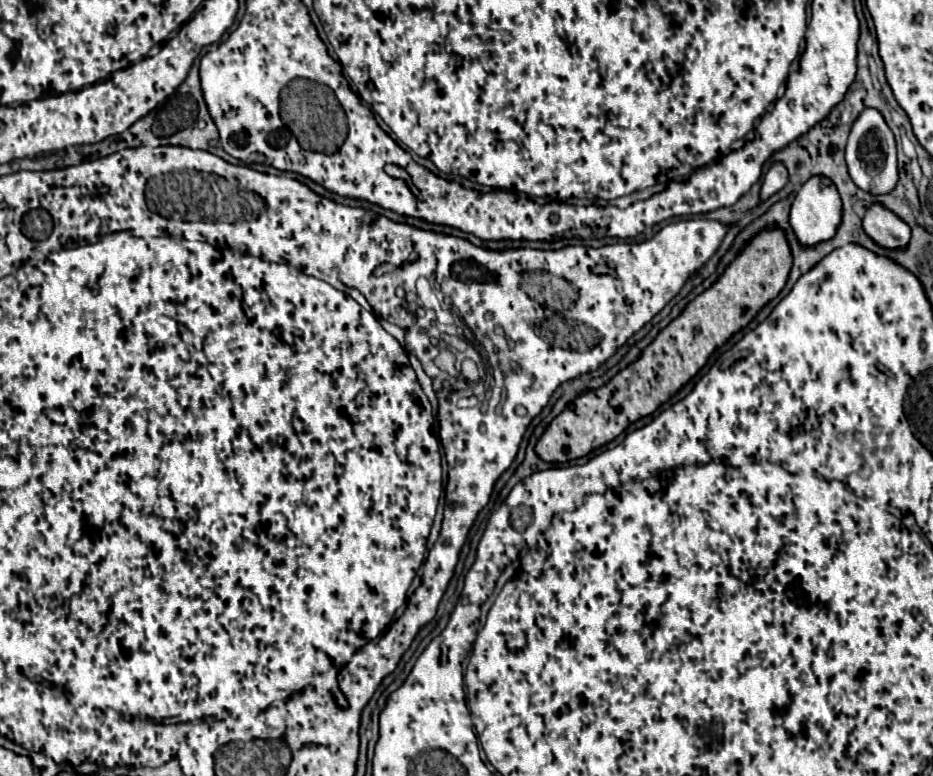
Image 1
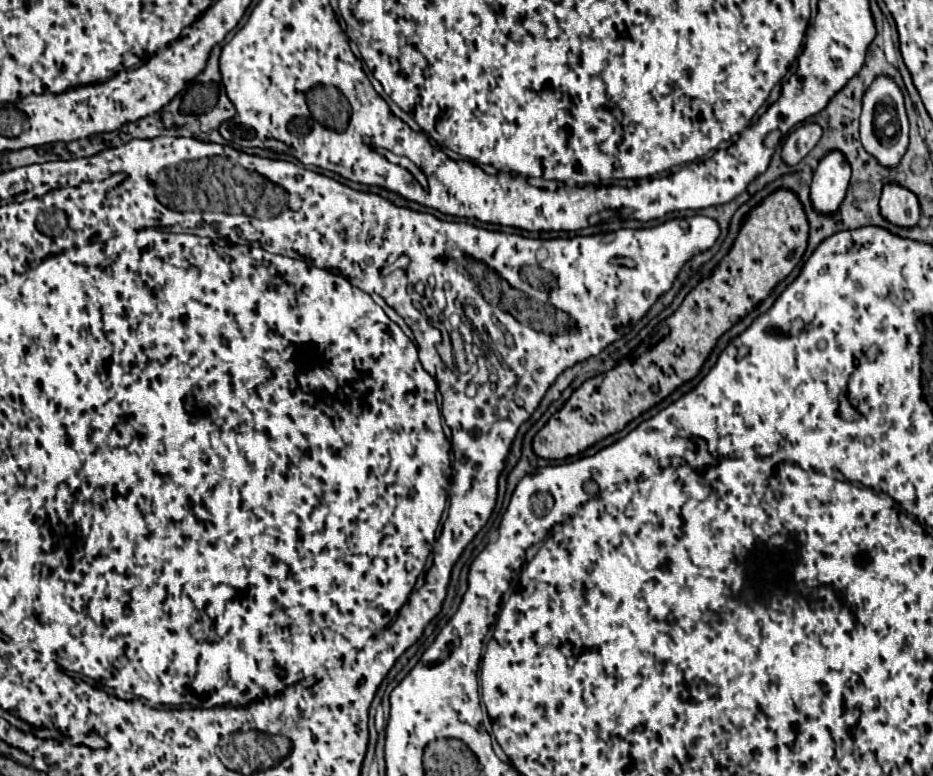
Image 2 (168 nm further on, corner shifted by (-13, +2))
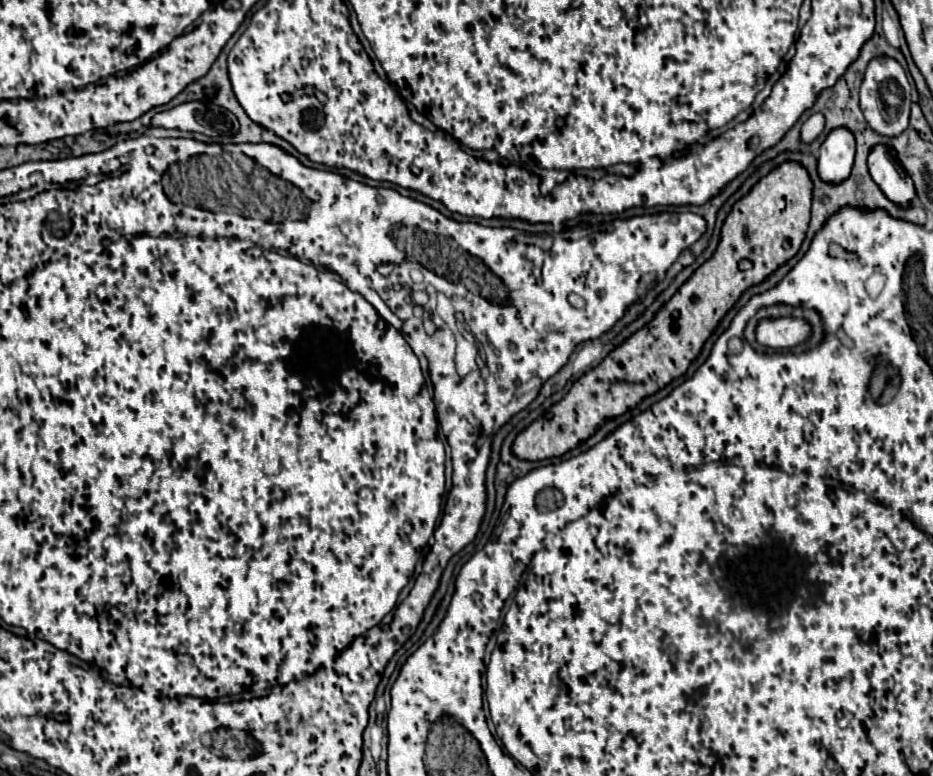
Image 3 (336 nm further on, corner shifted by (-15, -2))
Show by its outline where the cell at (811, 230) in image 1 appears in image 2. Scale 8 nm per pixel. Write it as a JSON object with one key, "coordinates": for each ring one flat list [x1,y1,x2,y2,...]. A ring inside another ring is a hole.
{"coordinates":[[829,152,817,166,811,182,811,202,819,214,835,214,845,200,851,168,841,152]]}

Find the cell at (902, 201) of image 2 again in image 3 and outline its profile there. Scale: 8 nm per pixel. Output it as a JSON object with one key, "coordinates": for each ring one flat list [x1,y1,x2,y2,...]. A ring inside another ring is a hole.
{"coordinates":[[875,144,871,148,867,164,873,180,889,200,893,200,899,206,913,204,915,188,909,174,901,168,895,150,891,150,887,144]]}

